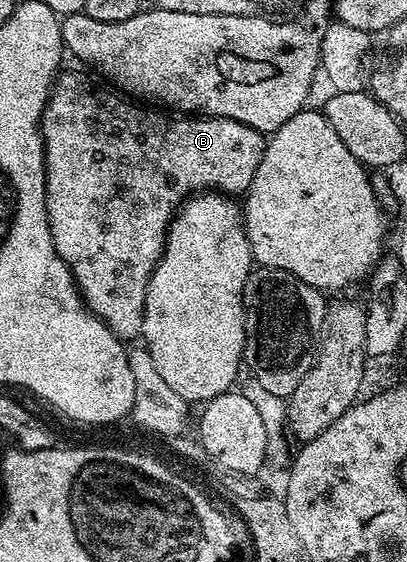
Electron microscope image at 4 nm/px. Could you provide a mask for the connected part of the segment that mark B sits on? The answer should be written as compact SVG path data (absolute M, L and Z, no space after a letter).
M67 70L61 71L53 83L48 105L44 108L43 116L40 117L40 132L44 135L46 214L56 252L62 258L62 262L66 262L66 266L72 271L72 276L76 279L76 286L80 290L80 297L84 299L88 311L95 314L118 339L131 342L135 336L137 339L144 331L144 303L146 302L148 280L152 276L152 271L156 269L157 262L160 261L160 255L164 253L164 243L168 237L172 217L179 212L180 206L185 200L193 194L200 194L205 190L219 192L233 198L243 197L247 193L250 182L254 182L258 162L262 162L262 154L266 150L268 141L265 133L254 130L242 122L234 122L230 118L203 114L169 114L167 111L157 110L152 106L139 108L136 105L139 103L133 102L107 87L104 88L95 88L86 77L79 76L76 72L67 72Z

